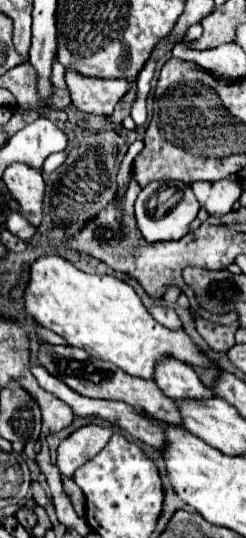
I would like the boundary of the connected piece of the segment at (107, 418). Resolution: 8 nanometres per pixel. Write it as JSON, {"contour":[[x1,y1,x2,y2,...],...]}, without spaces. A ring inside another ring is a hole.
{"contour":[[33,367,33,377,37,379,37,383,45,389,45,391,49,391,49,393,53,393,55,397,59,397,61,401,65,401,71,409,73,409,73,413,77,415,77,417,89,417,89,415,93,415,93,417,99,417,99,419,103,419,105,423,109,423,109,425,113,425,113,427,119,427,121,431,125,431,129,437,133,437,133,439,137,439,137,441,141,441,141,443,145,443,145,445,151,445,151,447,163,447,163,433,161,433,161,429,155,425,155,423,151,423,149,419,145,419,145,417,141,417,141,413,139,413,139,409,135,409,135,407,131,407,131,405,127,405,127,403,123,403,123,401,109,401,109,399,91,399,91,397,83,397,83,395,79,395,79,393,75,393,73,389,67,389,67,385,63,385,63,381,55,381,55,377,51,377,45,369,39,369,39,367]]}

